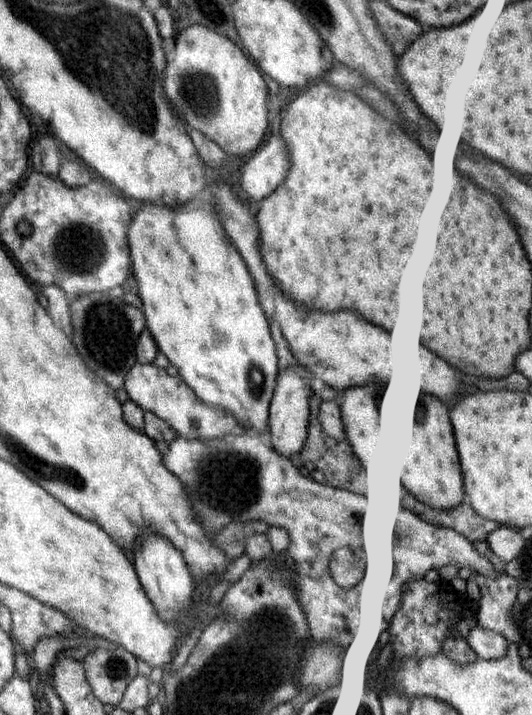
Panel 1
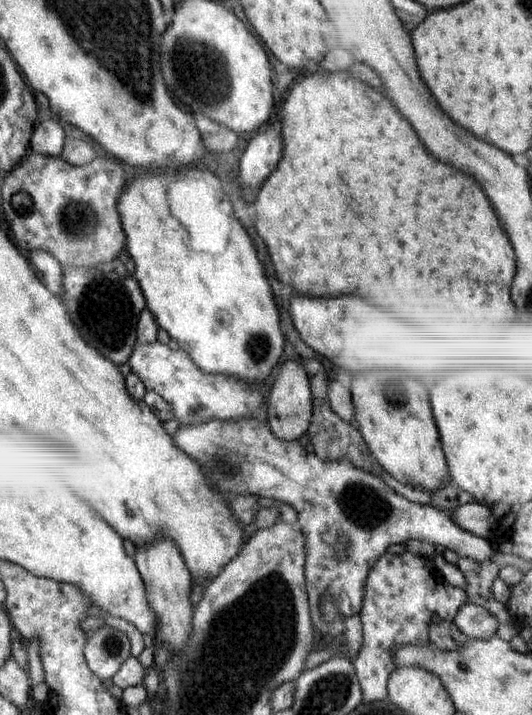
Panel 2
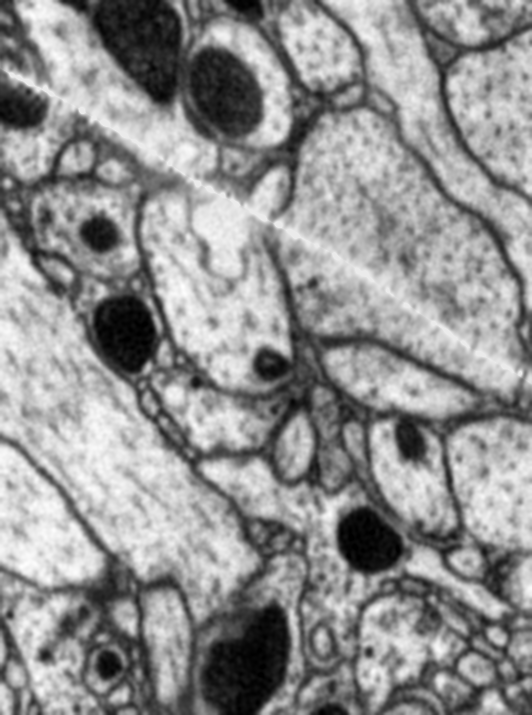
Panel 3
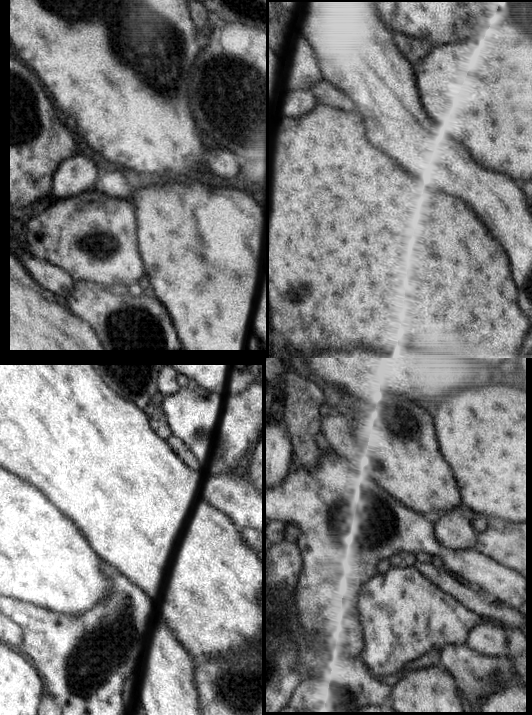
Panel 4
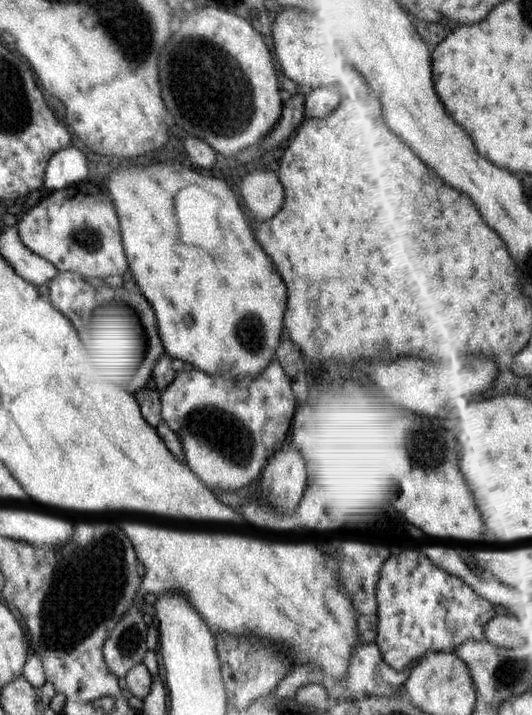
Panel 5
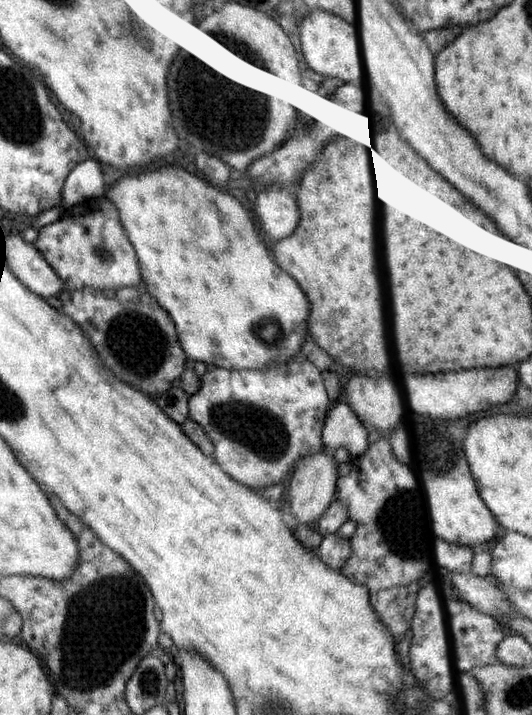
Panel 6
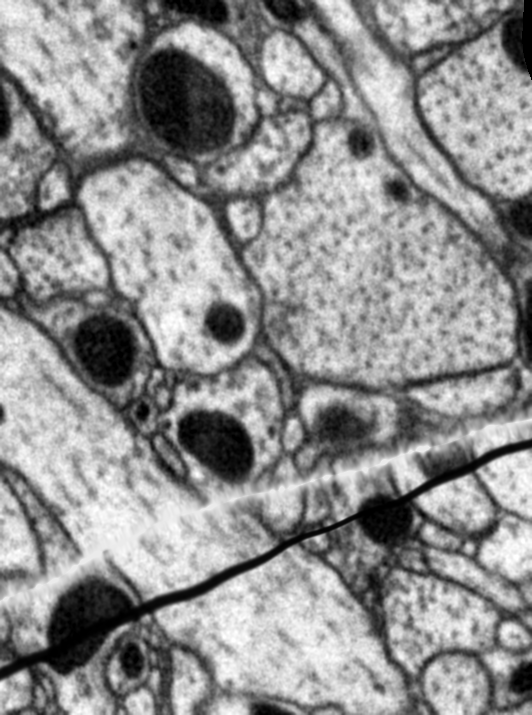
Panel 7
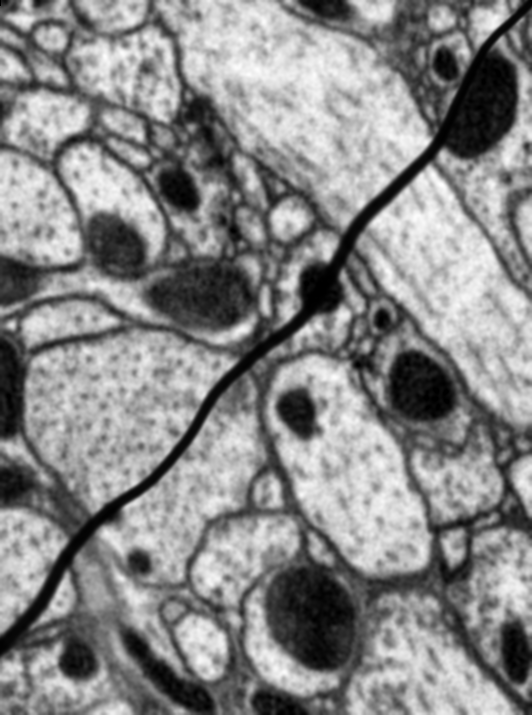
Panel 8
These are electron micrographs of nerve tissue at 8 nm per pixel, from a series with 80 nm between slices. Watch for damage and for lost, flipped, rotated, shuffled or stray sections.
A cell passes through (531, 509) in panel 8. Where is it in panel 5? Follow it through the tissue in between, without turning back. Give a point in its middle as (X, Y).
(36, 271)

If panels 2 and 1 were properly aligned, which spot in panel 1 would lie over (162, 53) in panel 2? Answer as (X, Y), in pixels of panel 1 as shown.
(158, 77)

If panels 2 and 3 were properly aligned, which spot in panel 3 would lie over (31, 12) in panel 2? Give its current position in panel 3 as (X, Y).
(63, 20)

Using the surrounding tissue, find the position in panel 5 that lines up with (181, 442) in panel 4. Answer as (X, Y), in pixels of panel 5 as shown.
(171, 432)

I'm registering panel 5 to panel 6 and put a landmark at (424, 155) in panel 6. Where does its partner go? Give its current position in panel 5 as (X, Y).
(418, 153)

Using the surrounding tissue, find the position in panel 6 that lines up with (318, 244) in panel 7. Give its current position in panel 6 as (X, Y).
(354, 241)

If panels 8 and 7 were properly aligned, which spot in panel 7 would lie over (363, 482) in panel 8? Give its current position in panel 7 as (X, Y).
(145, 245)

